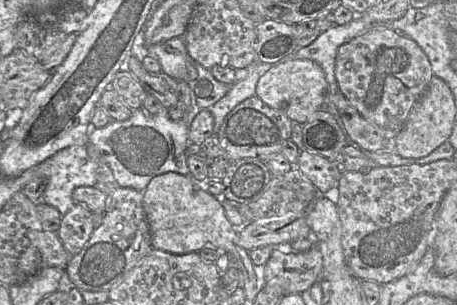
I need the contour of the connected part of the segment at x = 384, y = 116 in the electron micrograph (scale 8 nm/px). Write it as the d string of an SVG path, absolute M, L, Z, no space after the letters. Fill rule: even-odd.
M373 28L338 49L335 77L350 104L365 119L378 125L387 140L394 140L434 73L427 55L414 40L389 29Z

